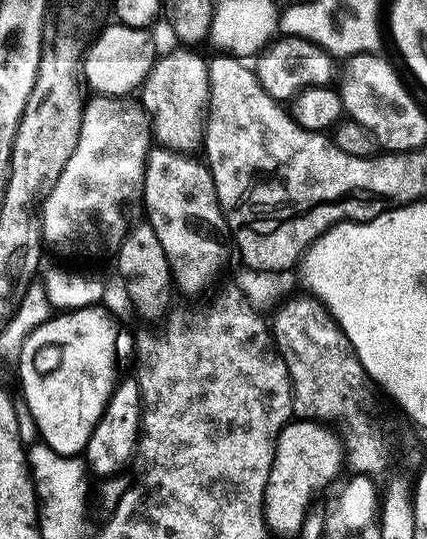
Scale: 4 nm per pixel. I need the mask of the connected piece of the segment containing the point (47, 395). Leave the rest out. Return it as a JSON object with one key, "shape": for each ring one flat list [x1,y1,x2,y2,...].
{"shape":[[102,305,55,314,24,340,16,370,22,378,22,395,26,398,26,407,42,434,39,435,41,440,61,455,81,456,88,445,88,437,92,437,92,429,96,429,120,379,118,323]]}

